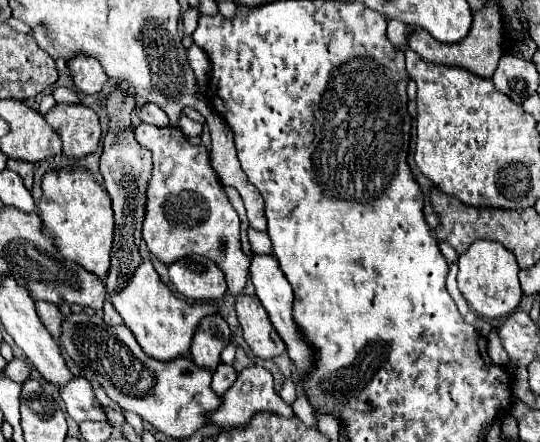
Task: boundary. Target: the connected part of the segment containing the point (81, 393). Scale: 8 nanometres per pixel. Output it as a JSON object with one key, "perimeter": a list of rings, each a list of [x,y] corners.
{"perimeter":[[[71,378],[65,386],[59,388],[59,396],[63,398],[67,406],[67,414],[75,422],[85,422],[85,420],[99,420],[105,422],[107,416],[97,402],[91,384],[85,378]]]}

